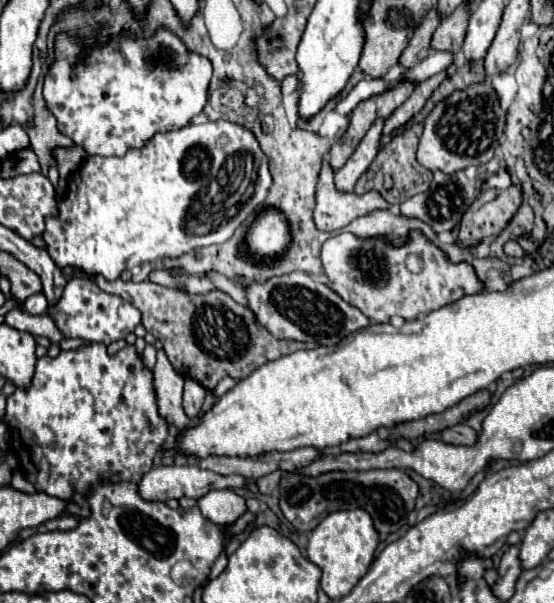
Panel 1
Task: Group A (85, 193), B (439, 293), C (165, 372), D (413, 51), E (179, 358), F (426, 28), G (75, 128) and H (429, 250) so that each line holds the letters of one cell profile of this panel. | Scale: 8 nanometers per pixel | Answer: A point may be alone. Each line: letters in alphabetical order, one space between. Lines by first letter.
A
B H
C
D F
E
G

